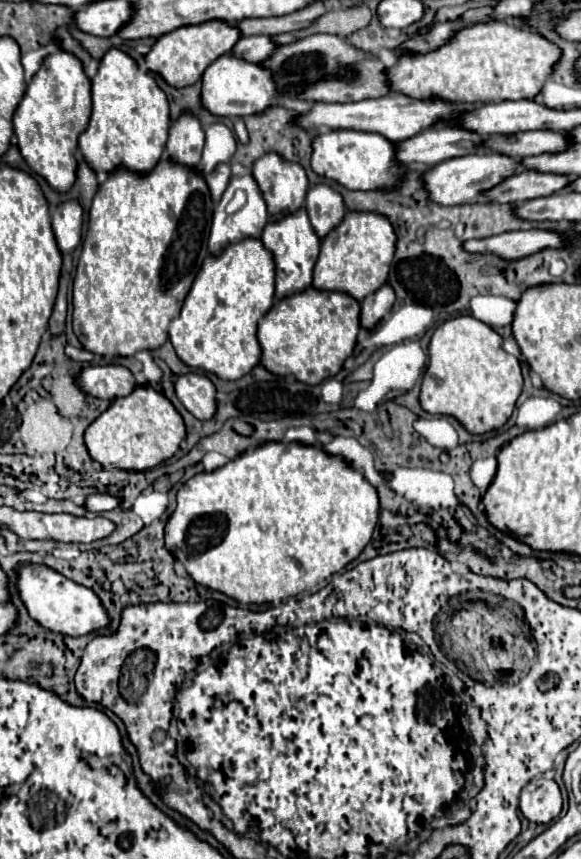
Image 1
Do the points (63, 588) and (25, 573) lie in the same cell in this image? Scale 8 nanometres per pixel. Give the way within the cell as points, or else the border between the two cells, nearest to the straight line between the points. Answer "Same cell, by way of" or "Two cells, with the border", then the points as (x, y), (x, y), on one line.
Same cell, by way of (46, 594)

